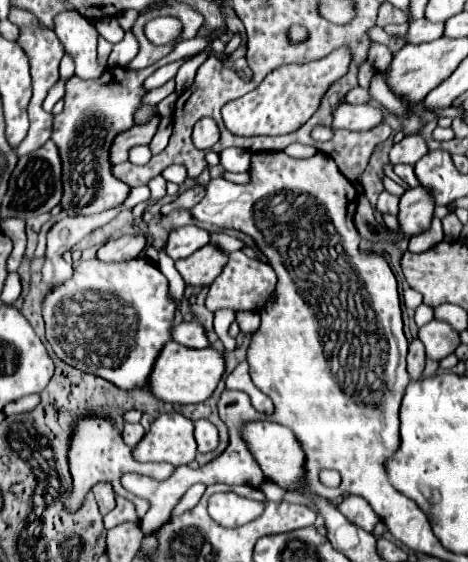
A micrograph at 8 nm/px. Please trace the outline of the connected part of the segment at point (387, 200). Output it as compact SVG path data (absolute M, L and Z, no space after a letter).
M383 191L379 195L379 201L377 201L377 209L380 213L391 213L391 215L399 215L399 197Z

